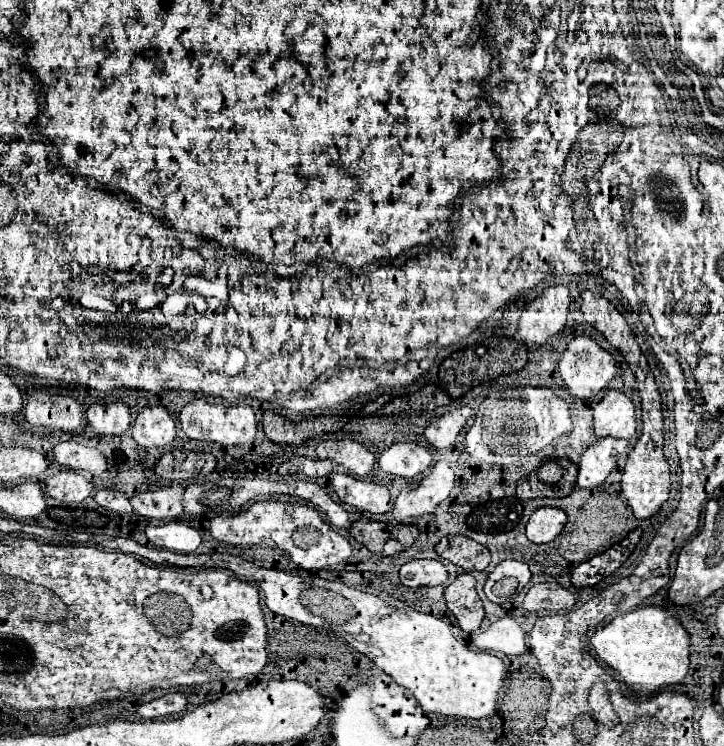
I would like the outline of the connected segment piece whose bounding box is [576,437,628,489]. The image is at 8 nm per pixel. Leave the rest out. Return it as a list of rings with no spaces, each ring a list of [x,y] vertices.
[[[612,437],[598,439],[594,445],[590,445],[582,453],[576,485],[586,487],[586,489],[600,485],[612,473],[618,457],[626,449],[628,449],[628,441],[624,441],[624,439],[612,439]]]

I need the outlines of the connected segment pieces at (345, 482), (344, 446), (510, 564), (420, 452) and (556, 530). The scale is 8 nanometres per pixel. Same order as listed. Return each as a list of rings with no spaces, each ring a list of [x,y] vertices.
[[[336,473],[332,477],[332,487],[342,503],[348,503],[358,511],[368,511],[368,513],[390,511],[390,493],[384,485],[360,481],[346,473]]]
[[[327,439],[318,445],[316,453],[318,459],[330,459],[358,477],[364,477],[374,469],[374,455],[355,440]]]
[[[506,559],[506,561],[502,561],[500,565],[494,567],[494,571],[492,571],[488,577],[490,577],[492,581],[498,581],[498,579],[502,579],[502,577],[506,577],[506,575],[516,577],[518,583],[520,583],[520,587],[524,587],[524,585],[530,581],[530,569],[528,569],[528,565],[522,563],[522,561],[516,561],[516,559]]]
[[[394,443],[380,453],[382,471],[398,477],[416,477],[432,463],[432,453],[416,443]]]
[[[540,507],[530,515],[526,525],[526,537],[532,543],[550,543],[554,541],[566,523],[566,513],[554,507]]]

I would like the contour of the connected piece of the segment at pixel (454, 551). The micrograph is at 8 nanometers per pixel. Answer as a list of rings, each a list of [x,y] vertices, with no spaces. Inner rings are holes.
[[[464,535],[442,537],[434,549],[442,559],[448,559],[450,563],[454,563],[466,571],[470,571],[470,569],[482,571],[490,563],[490,551],[484,545],[472,541],[470,537],[464,537]]]

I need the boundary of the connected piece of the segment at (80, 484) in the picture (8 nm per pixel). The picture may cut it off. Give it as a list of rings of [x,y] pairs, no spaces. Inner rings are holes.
[[[60,471],[44,481],[46,493],[64,503],[82,503],[94,493],[94,485],[76,471]]]

